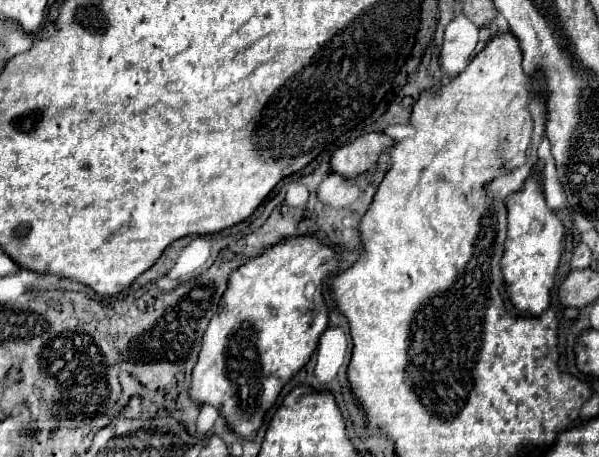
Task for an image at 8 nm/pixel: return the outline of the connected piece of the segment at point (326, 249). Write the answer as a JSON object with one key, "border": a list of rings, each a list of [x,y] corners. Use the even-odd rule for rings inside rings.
{"border":[[[291,236],[269,248],[263,254],[251,258],[229,276],[227,290],[221,298],[219,312],[209,322],[203,336],[199,360],[193,368],[191,398],[199,404],[211,404],[219,408],[227,424],[241,436],[253,438],[259,430],[265,410],[275,404],[277,394],[301,366],[305,366],[317,348],[321,332],[329,324],[329,308],[323,298],[323,282],[339,268],[339,256],[317,236]]]}

